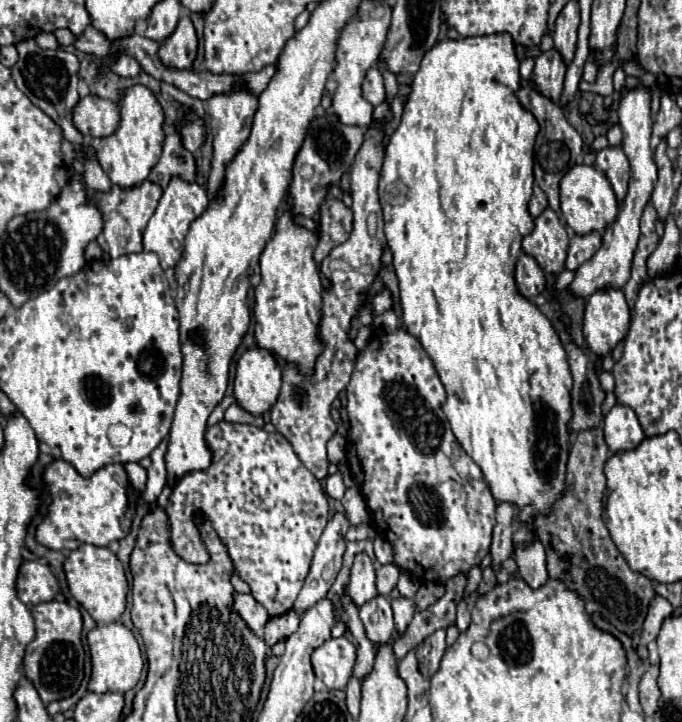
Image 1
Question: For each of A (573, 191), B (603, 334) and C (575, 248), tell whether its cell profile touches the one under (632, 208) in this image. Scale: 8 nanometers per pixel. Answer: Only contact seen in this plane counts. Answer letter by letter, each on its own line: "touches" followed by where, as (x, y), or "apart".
A: touches (614, 219)
B: touches (603, 288)
C: touches (593, 254)

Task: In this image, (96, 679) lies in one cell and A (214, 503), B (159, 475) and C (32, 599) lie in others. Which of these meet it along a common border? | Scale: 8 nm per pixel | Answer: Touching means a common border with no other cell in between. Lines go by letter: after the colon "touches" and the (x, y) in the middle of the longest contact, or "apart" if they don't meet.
A: apart
B: apart
C: apart

